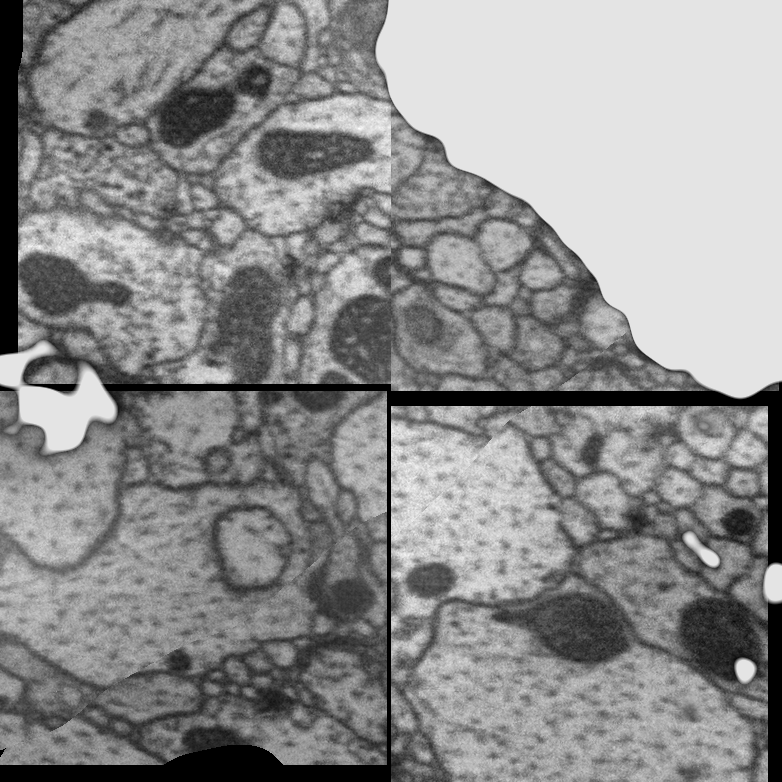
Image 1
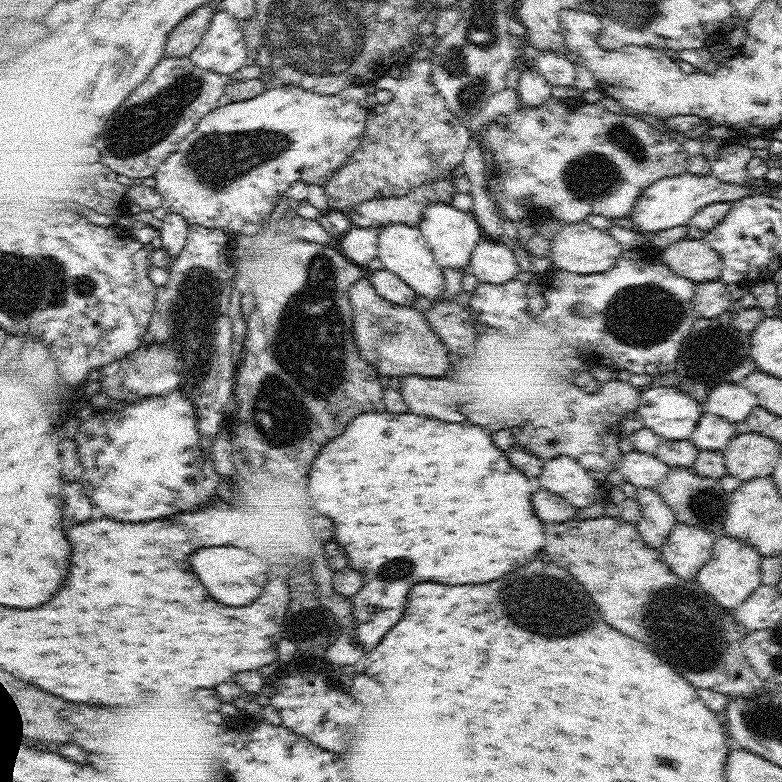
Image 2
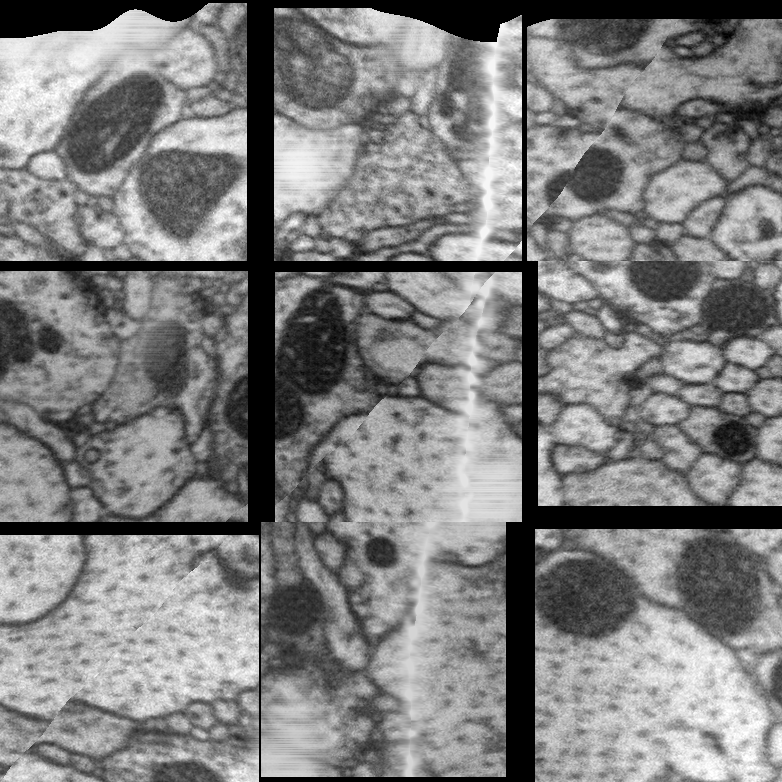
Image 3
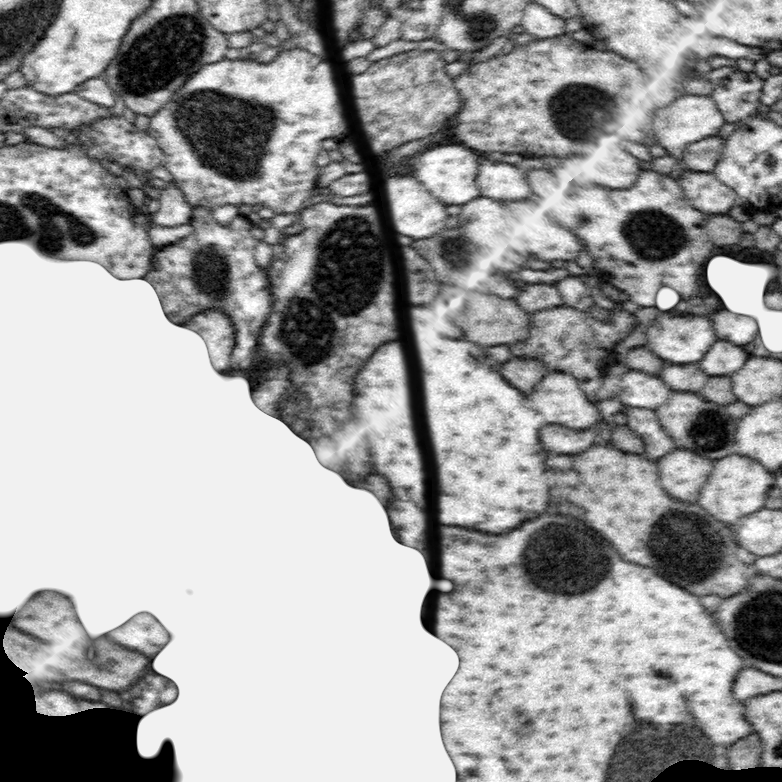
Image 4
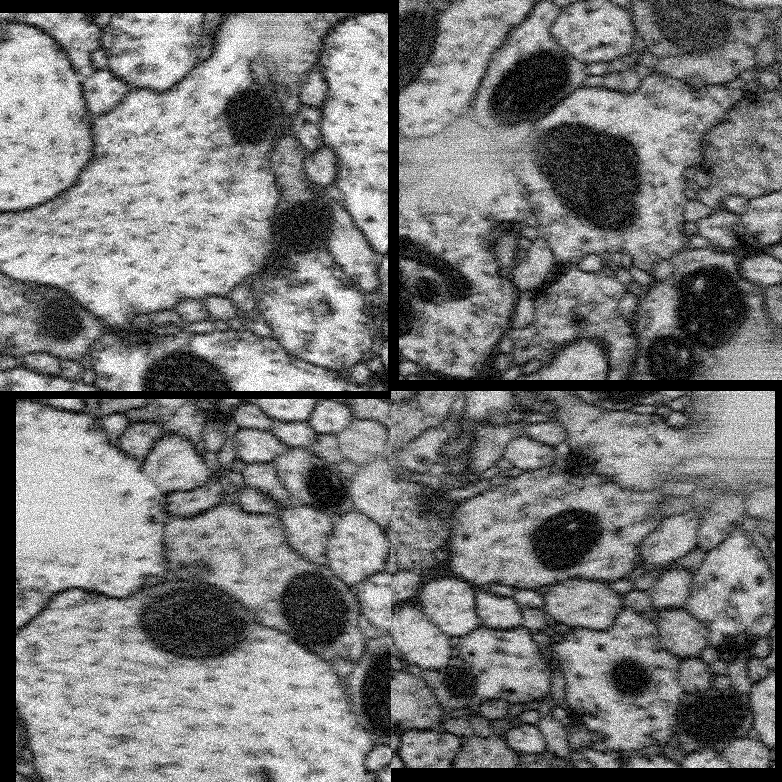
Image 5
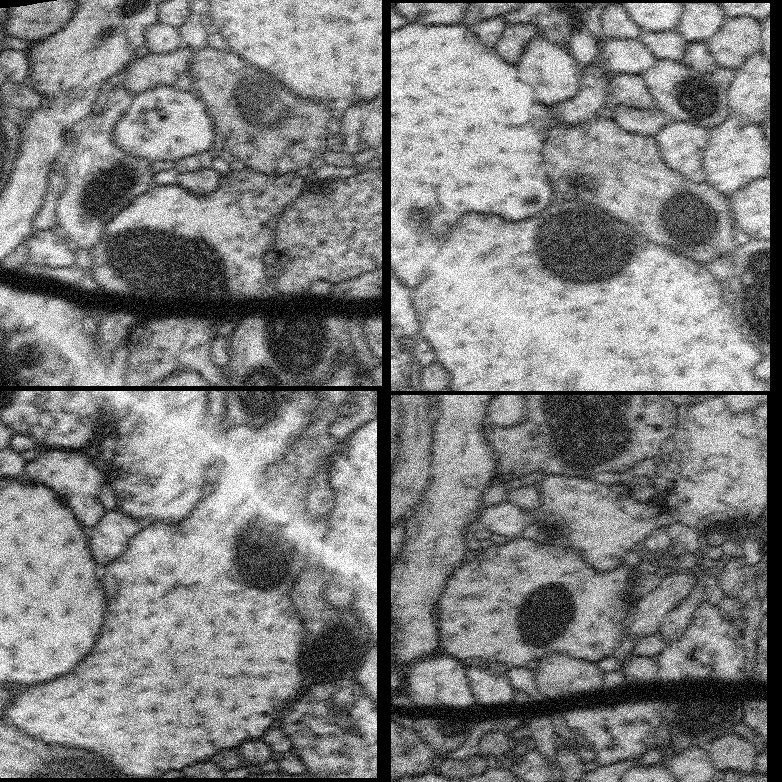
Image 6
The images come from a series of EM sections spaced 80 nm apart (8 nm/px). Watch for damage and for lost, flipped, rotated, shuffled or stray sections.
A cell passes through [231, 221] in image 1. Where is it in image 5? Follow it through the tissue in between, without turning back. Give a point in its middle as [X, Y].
[540, 261]

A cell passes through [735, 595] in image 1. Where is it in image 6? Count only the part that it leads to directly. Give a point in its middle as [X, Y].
[737, 154]

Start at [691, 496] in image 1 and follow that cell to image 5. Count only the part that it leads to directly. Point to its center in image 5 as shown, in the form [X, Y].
[254, 447]

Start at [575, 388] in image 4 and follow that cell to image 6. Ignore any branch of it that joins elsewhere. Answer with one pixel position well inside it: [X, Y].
[552, 73]

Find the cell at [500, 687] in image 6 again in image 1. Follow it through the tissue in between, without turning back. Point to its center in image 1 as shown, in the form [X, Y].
[540, 272]

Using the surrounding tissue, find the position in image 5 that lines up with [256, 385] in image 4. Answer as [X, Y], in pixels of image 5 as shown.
[226, 48]

